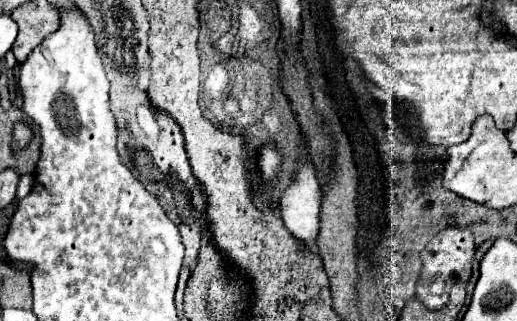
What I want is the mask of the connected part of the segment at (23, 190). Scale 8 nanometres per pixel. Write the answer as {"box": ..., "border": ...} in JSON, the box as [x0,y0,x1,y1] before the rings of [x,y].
{"box":[16,175,34,201],"border":[[[24,175],[24,179],[20,179],[18,189],[16,189],[16,201],[22,201],[30,193],[32,183],[34,183],[34,177],[32,175]]]}

